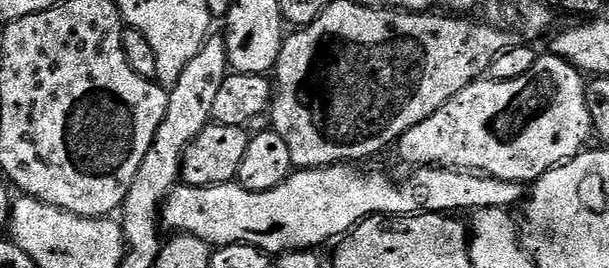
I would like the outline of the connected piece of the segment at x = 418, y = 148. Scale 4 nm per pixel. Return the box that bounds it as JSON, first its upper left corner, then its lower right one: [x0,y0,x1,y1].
[398,52,593,184]

